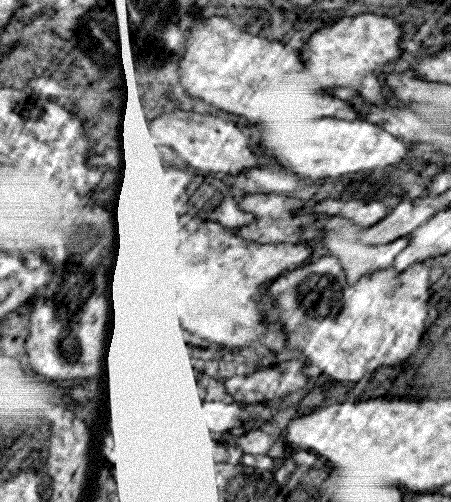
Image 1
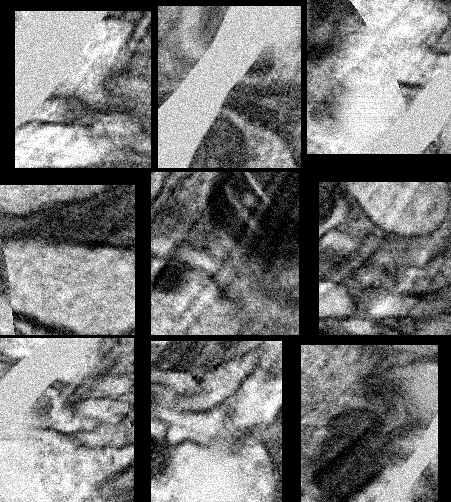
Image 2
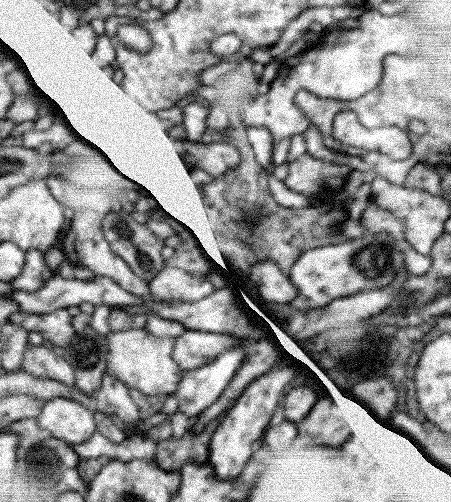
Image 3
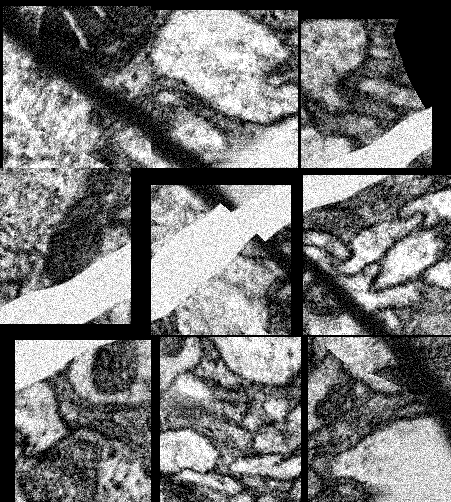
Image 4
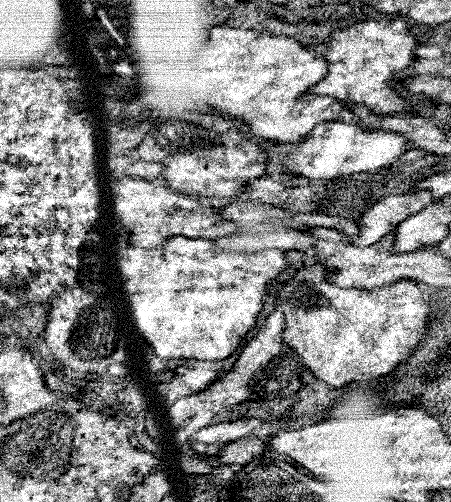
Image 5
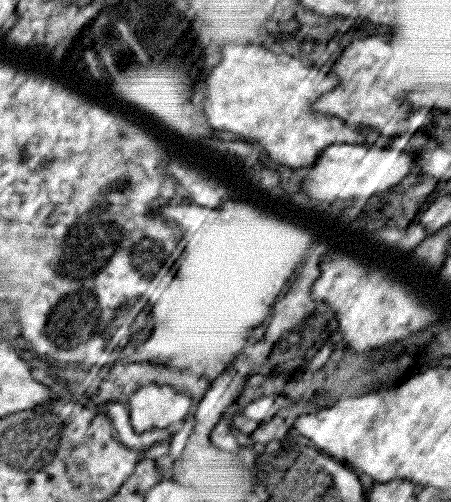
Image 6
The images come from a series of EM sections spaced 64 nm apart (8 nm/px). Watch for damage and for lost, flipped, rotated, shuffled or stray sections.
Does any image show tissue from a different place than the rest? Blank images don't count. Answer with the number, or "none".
3

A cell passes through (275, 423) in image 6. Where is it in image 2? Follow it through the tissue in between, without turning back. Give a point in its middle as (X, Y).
(439, 329)

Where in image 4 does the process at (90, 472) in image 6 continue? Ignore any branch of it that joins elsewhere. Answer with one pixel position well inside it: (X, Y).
(79, 499)

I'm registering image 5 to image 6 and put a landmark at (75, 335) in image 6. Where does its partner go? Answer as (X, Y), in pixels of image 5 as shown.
(94, 347)

